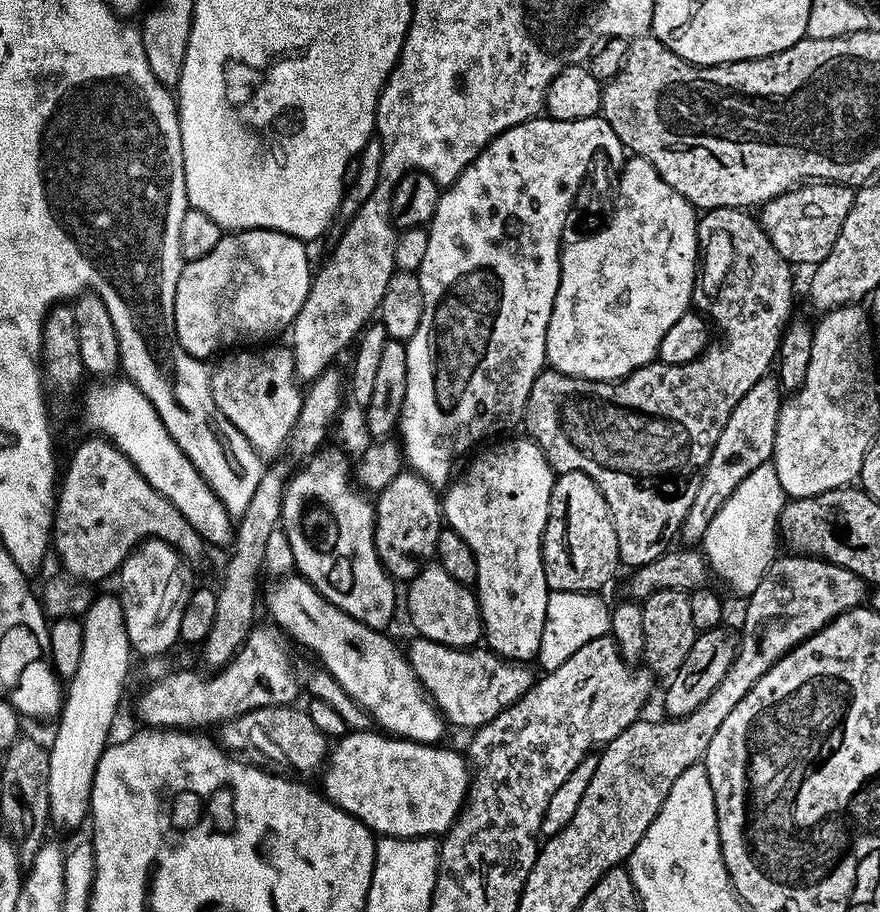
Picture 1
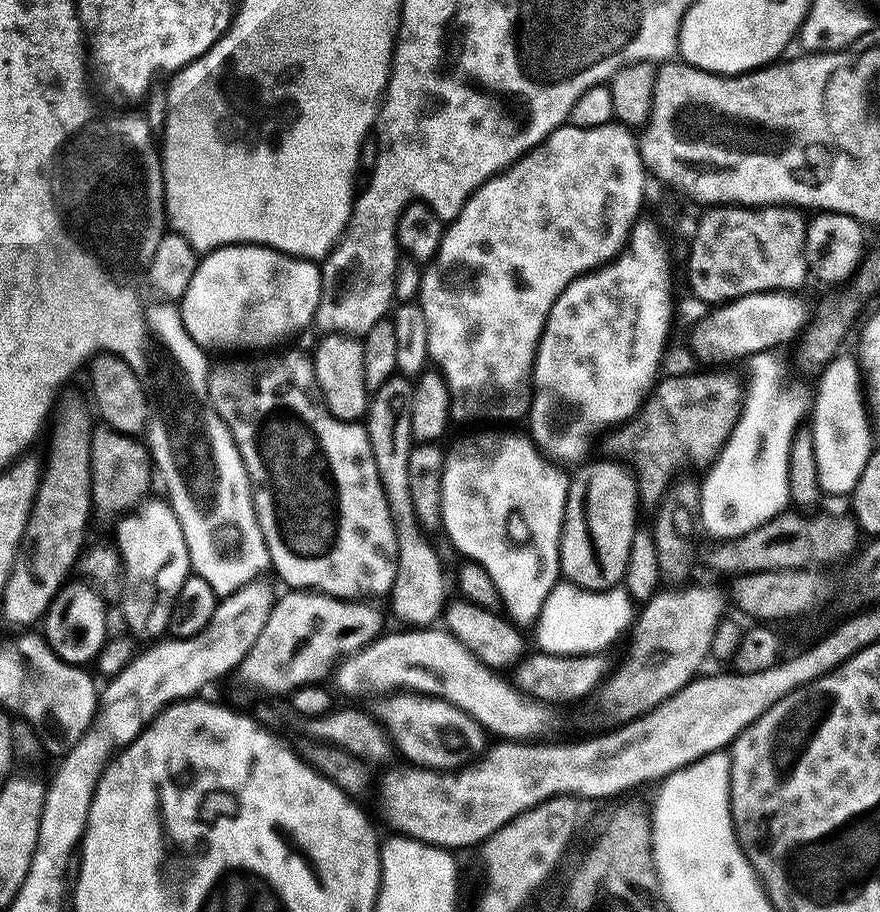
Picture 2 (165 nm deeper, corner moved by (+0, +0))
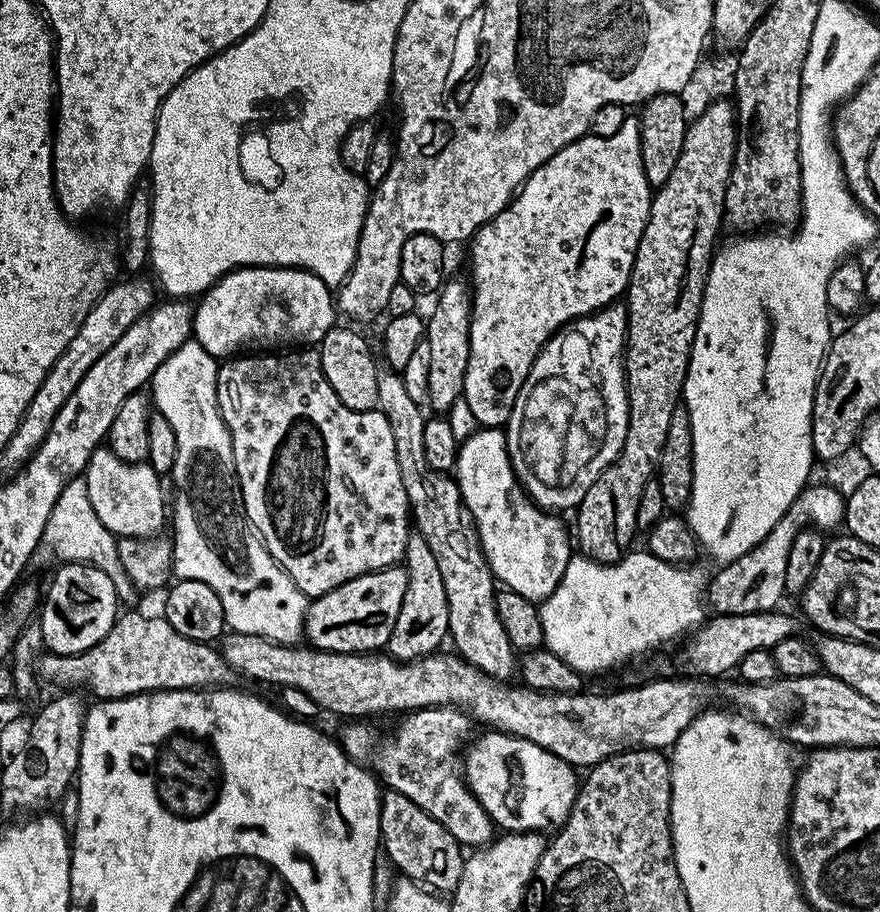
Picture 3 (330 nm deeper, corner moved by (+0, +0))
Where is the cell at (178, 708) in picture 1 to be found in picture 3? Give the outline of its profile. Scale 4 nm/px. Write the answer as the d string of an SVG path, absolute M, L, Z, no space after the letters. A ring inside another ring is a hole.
M402 566L382 568L378 572L368 572L365 576L359 576L353 580L347 580L342 586L330 590L326 594L315 597L309 603L308 613L304 615L304 636L311 647L321 652L347 652L349 654L372 654L383 649L387 645L390 634L394 630L394 622L398 622L398 610L402 610L402 597L406 595L406 570Z

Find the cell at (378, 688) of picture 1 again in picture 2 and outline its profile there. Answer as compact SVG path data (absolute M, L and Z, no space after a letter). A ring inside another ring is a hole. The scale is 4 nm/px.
M405 691L384 694L377 700L380 701L376 704L374 715L380 721L381 726L388 731L389 736L392 737L392 743L395 749L408 759L405 761L409 765L418 768L455 770L465 767L473 757L485 751L485 728L473 716L466 714L460 708L454 707L450 702L439 700L437 696L421 696L419 692Z

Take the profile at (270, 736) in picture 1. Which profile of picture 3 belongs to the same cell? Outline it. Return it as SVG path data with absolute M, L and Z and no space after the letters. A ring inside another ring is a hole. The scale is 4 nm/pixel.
M388 790L381 795L380 843L383 855L388 855L389 861L387 860L387 863L401 877L410 879L415 884L419 884L437 894L451 894L456 891L458 878L462 878L462 870L464 869L465 849L456 841L454 834L450 834L450 830L446 830L446 826L442 826L442 822L430 818L430 814L426 814L426 810L422 810L422 806L418 806L413 800L406 798L406 794L398 794Z

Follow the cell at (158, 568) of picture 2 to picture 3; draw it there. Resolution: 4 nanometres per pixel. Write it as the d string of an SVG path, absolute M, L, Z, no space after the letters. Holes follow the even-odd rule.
M106 446L97 448L83 473L88 484L90 503L98 514L102 525L117 538L121 536L143 536L151 538L166 524L166 500L160 489L162 476L155 472L148 462L131 464L120 460Z

